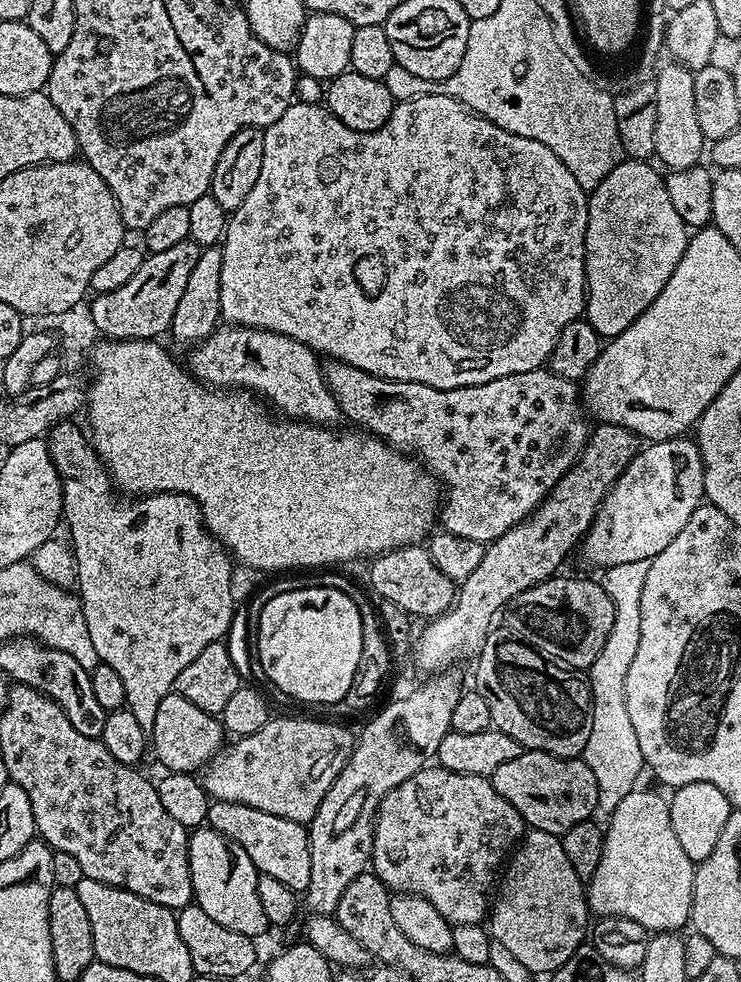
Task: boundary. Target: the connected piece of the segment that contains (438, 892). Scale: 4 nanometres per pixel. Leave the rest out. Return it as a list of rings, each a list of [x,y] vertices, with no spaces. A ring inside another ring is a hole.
[[[425,766],[381,798],[373,826],[370,868],[393,893],[409,892],[426,898],[449,924],[479,924],[490,912],[488,891],[493,891],[506,857],[519,845],[525,831],[518,810],[494,790],[489,777]]]

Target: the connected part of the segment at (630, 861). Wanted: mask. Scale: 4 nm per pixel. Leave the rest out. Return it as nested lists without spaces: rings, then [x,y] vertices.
[[[633,790],[618,802],[618,806],[607,817],[602,862],[594,870],[591,880],[586,884],[586,899],[589,913],[601,916],[630,918],[638,922],[649,934],[658,932],[676,932],[683,924],[689,923],[692,915],[692,891],[696,870],[694,862],[686,858],[682,845],[674,835],[674,825],[670,823],[668,800],[656,792]]]

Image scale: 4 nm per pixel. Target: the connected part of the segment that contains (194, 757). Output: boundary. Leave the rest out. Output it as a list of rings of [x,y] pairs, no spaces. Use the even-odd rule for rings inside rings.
[[[175,690],[162,698],[158,715],[154,718],[154,730],[150,733],[150,748],[170,772],[191,772],[203,769],[220,751],[226,733],[217,717],[206,710],[198,710],[194,702],[186,702]]]

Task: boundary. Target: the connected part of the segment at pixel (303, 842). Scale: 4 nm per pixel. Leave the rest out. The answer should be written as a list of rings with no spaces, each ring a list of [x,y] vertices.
[[[212,800],[209,803],[206,824],[218,834],[238,842],[238,846],[250,854],[250,862],[254,862],[257,872],[278,878],[278,882],[290,886],[290,890],[297,894],[307,890],[310,885],[311,842],[309,829],[305,825],[290,818],[266,814],[266,810],[258,810],[254,806],[225,800]]]

